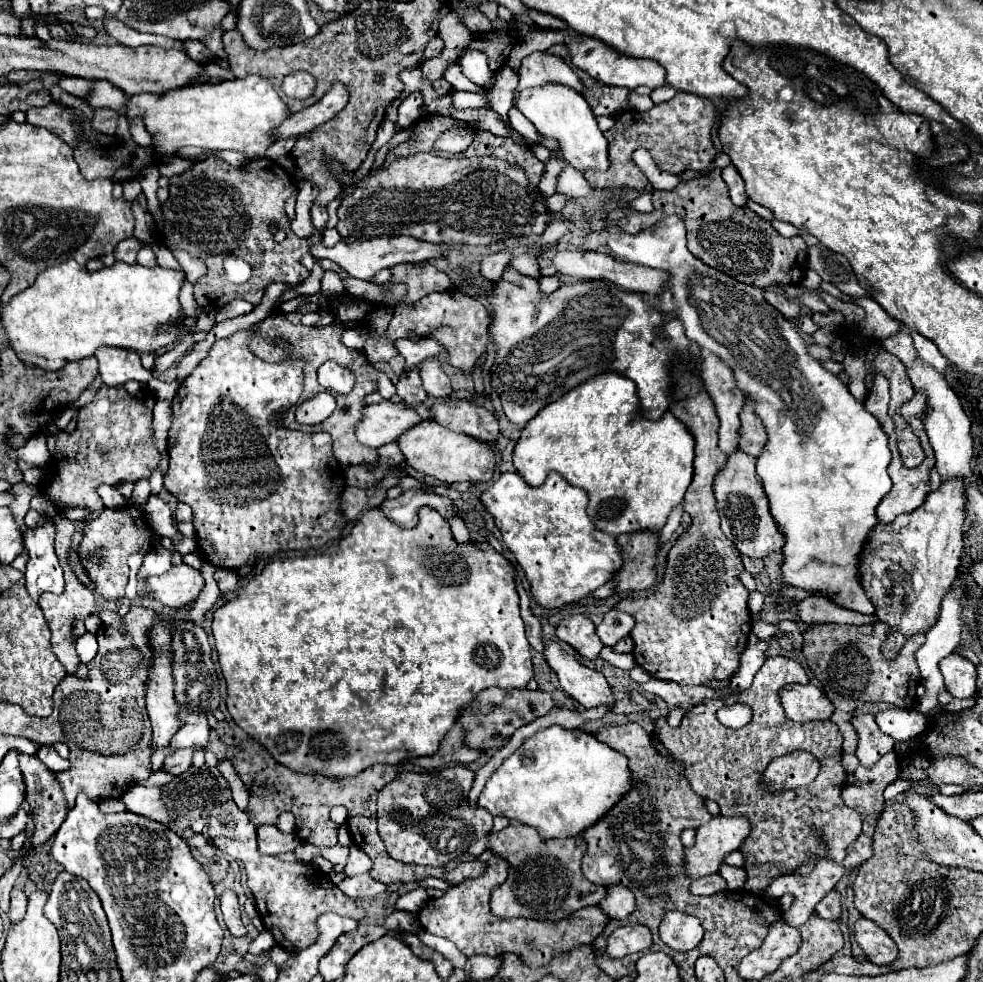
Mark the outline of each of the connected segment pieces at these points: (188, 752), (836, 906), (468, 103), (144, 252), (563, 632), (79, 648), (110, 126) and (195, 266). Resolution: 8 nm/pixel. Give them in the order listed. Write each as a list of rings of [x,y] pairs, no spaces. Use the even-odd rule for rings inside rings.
[[[180,748],[180,750],[172,752],[172,754],[164,760],[162,770],[170,772],[170,774],[174,774],[174,776],[184,774],[184,772],[190,768],[190,764],[192,764],[192,754],[194,754],[194,748]]]
[[[832,890],[828,896],[824,896],[818,904],[818,914],[826,920],[838,920],[840,918],[840,894]]]
[[[452,90],[450,98],[452,98],[452,106],[458,108],[458,110],[466,110],[466,108],[488,108],[488,100],[484,100],[478,94],[472,94],[472,92]]]
[[[144,245],[137,254],[137,263],[148,268],[156,266],[156,256],[149,245]]]
[[[582,614],[566,616],[556,628],[556,636],[562,642],[576,648],[576,652],[580,652],[586,658],[596,658],[602,648],[602,642],[594,632],[592,620]]]
[[[86,632],[84,636],[80,636],[76,640],[76,652],[78,652],[78,656],[80,656],[80,660],[84,664],[92,662],[92,658],[96,656],[96,650],[98,650],[98,644],[96,644],[96,636],[94,634]]]
[[[98,108],[94,112],[94,120],[92,120],[92,128],[102,132],[102,134],[114,134],[116,126],[118,126],[118,118],[120,114],[116,110],[106,110],[106,108]]]
[[[172,250],[172,254],[178,260],[178,264],[182,266],[182,270],[186,272],[186,278],[190,284],[196,284],[206,274],[206,264],[200,258],[190,256],[186,250]]]

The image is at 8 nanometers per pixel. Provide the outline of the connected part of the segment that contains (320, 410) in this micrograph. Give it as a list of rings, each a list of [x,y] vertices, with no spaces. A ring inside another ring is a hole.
[[[320,392],[302,404],[298,408],[298,414],[304,422],[318,424],[318,422],[326,420],[334,412],[334,408],[336,408],[336,398],[330,392]]]

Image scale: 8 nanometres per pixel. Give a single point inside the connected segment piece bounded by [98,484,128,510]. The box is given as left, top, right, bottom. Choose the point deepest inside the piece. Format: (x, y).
(110, 496)

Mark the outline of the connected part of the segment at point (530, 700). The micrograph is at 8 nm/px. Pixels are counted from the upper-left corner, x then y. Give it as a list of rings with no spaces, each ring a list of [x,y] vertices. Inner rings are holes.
[[[486,688],[482,690],[470,706],[466,706],[460,714],[460,722],[466,728],[464,740],[472,748],[500,748],[508,742],[508,738],[516,732],[516,728],[526,726],[538,716],[548,714],[554,708],[554,702],[548,692],[542,690],[526,690],[526,688],[514,688],[514,690],[502,690],[502,688]]]

